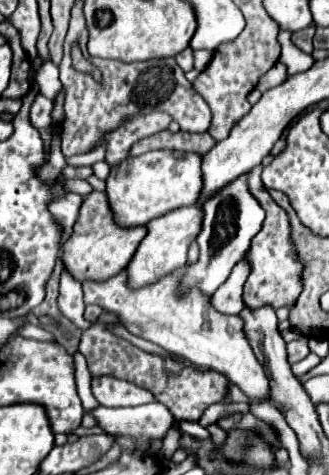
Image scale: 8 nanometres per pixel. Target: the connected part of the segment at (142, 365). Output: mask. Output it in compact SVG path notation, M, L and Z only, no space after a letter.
M115 314L99 316L99 320L83 332L79 344L79 352L87 358L91 376L115 376L119 380L127 380L149 390L161 404L167 406L167 410L171 410L175 422L183 422L183 420L197 422L207 406L221 402L229 394L231 382L223 378L223 374L215 370L201 372L197 368L183 366L173 358L147 354L137 346L133 346L131 342L127 342L125 338L115 336L107 328L107 324L119 324L119 318L115 318Z

